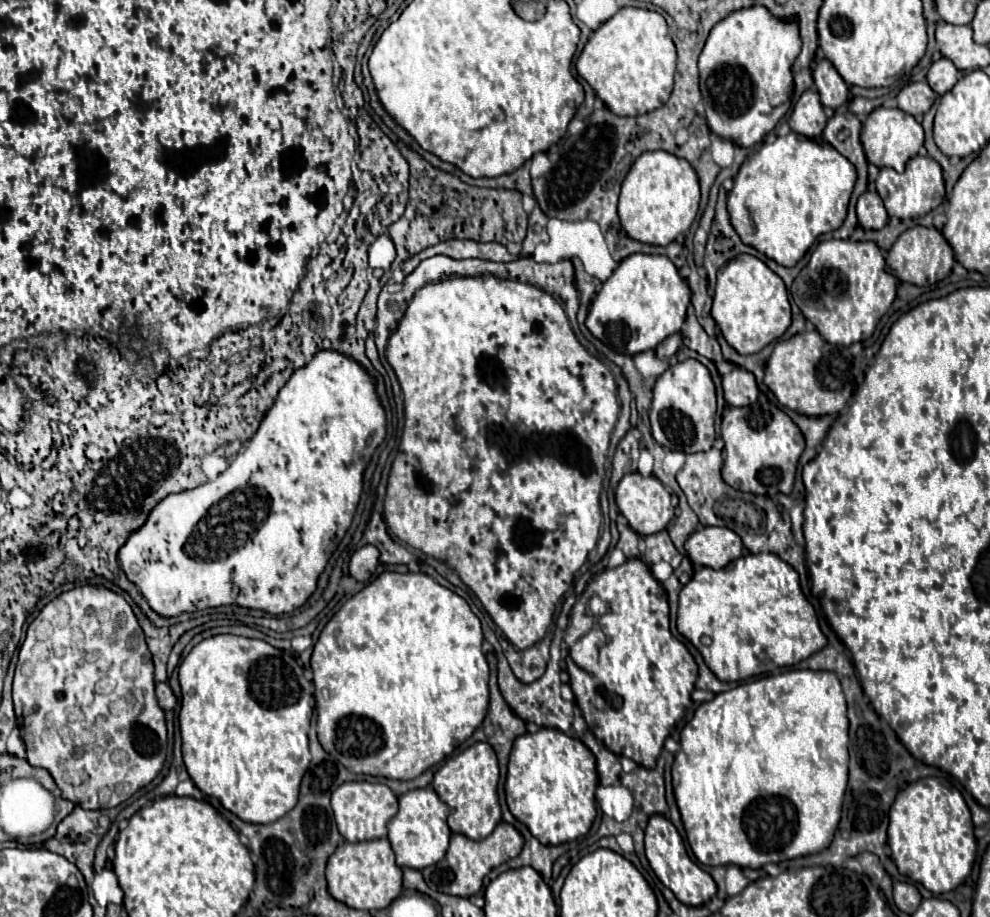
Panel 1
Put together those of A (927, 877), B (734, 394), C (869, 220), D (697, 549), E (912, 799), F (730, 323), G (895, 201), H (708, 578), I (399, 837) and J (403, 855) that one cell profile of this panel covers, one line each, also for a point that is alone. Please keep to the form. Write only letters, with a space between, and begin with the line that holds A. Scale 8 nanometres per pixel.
A E
B
C
D
F
G
H
I J

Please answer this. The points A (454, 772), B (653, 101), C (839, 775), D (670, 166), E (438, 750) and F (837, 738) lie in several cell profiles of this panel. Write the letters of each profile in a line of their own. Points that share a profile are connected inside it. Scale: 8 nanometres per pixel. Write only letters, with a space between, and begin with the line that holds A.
A
B
C F
D
E

